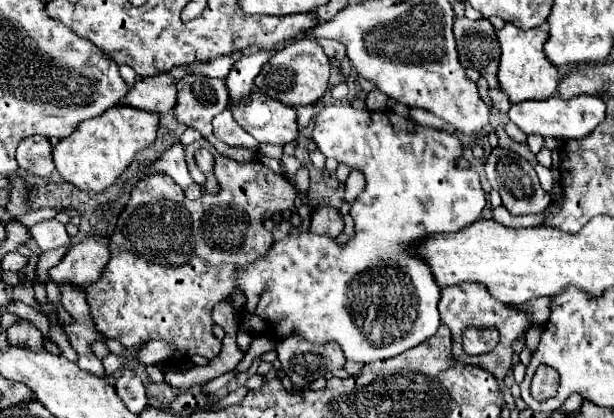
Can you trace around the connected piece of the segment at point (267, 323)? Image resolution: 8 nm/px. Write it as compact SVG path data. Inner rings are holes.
M336 102L332 106L324 106L318 114L316 114L316 122L314 122L314 130L312 130L312 140L316 142L318 150L326 156L326 158L334 158L338 160L338 164L346 164L354 170L360 170L366 176L366 190L356 198L356 202L352 204L350 216L354 218L356 224L356 234L352 240L348 240L346 244L338 244L334 238L328 236L320 236L316 232L298 232L298 236L288 234L282 240L276 240L268 252L264 256L260 256L258 260L254 260L248 266L236 266L234 268L234 284L236 288L242 290L242 294L246 296L246 302L242 306L242 310L238 312L238 320L240 320L240 328L246 330L250 336L266 336L274 342L280 342L282 338L288 338L292 334L302 336L304 340L312 342L312 344L326 344L326 342L338 342L344 356L348 360L354 362L374 362L374 360L386 360L392 356L398 356L422 342L426 342L430 336L436 334L438 326L440 326L440 314L438 314L438 300L440 300L440 288L436 286L436 282L432 282L432 272L428 270L426 262L420 262L420 258L412 258L412 246L416 246L416 240L420 242L424 236L428 234L438 234L438 232L456 232L462 230L470 224L474 224L476 220L480 220L482 210L486 206L486 194L480 186L480 178L472 168L456 168L456 160L462 156L462 142L458 140L456 134L444 132L444 130L436 130L432 126L420 126L410 118L398 116L390 110L368 110L368 108L356 108L352 104L346 102Z

